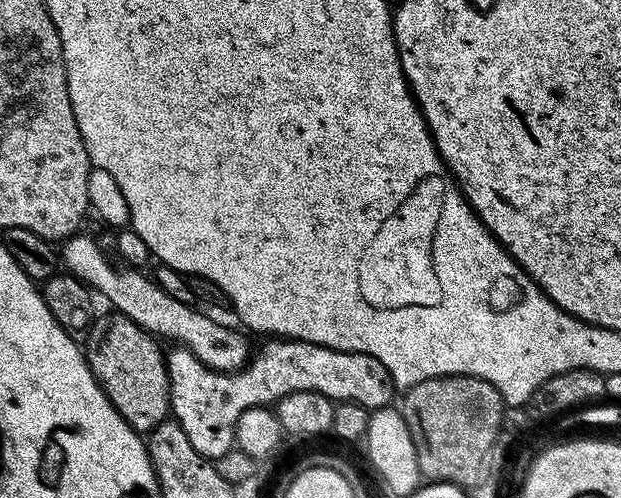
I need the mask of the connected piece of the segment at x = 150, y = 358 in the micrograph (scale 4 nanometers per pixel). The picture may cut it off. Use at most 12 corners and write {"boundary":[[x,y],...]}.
{"boundary":[[128,316],[95,317],[84,353],[129,426],[167,421],[159,339]]}

